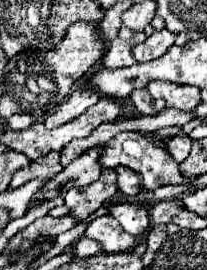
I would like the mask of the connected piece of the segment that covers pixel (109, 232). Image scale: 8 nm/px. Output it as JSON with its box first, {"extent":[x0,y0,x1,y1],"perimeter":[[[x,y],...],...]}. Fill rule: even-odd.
{"extent":[86,215,136,253],"perimeter":[[[102,215],[98,219],[94,219],[86,233],[88,239],[94,239],[102,245],[104,253],[116,253],[116,251],[130,251],[136,247],[136,237],[128,235],[120,223],[112,217],[112,215]]]}

